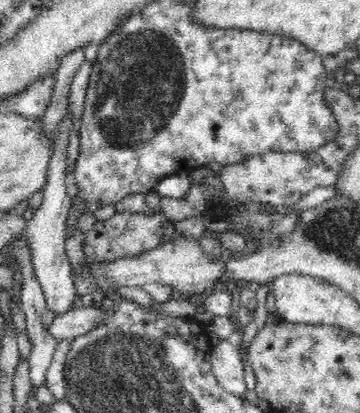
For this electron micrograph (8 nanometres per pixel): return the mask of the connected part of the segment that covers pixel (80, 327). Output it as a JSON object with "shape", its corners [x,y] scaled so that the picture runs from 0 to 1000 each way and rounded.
{"shape":[[[239,741],[206,746],[172,763],[153,765],[139,782],[139,809],[156,826],[203,823],[208,816],[256,801],[300,772],[300,751]]]}

